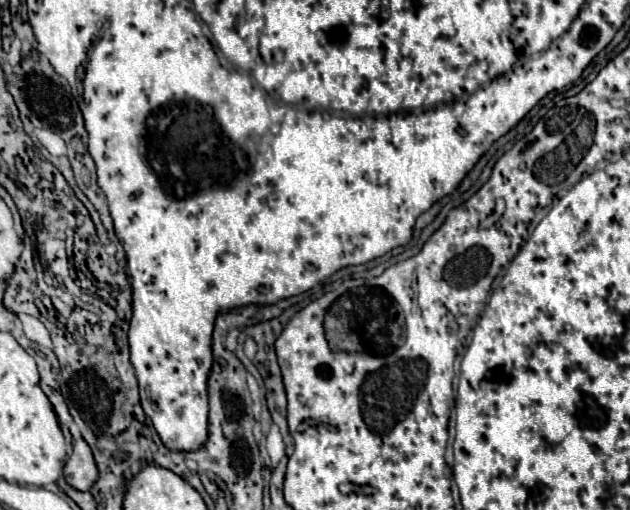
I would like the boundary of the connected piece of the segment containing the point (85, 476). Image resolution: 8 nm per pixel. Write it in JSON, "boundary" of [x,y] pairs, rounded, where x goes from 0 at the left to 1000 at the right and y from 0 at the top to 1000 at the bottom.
{"boundary":[[[127,859],[102,914],[102,941],[124,965],[143,965],[156,941],[156,918],[140,871]]]}

